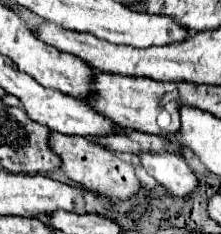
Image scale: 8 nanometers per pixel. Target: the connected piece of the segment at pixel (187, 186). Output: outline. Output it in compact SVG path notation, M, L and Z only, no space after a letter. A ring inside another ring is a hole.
M142 151L138 157L140 165L172 195L186 197L198 187L198 179L182 155L172 151Z

